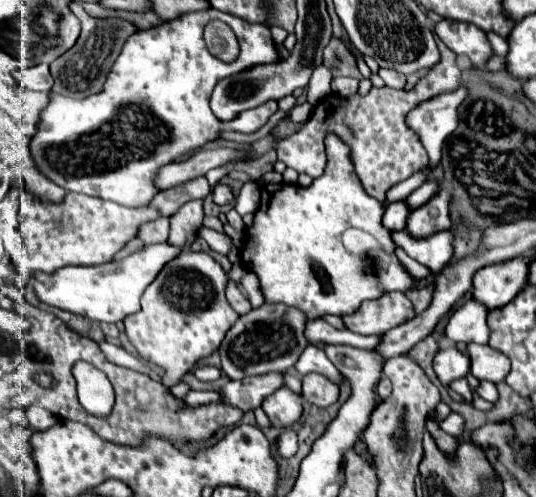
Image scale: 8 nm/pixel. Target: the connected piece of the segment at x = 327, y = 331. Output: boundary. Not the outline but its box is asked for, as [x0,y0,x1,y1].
[306,320,380,348]

